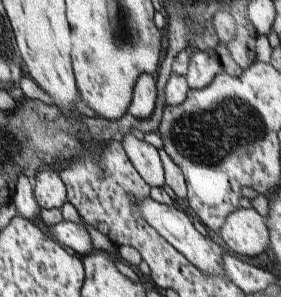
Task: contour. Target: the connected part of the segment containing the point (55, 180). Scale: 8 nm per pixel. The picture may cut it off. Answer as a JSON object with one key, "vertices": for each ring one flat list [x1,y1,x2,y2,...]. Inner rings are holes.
{"vertices":[[44,167,32,182,35,185,36,201,42,210,62,208,68,192,65,192,65,184,57,172]]}

